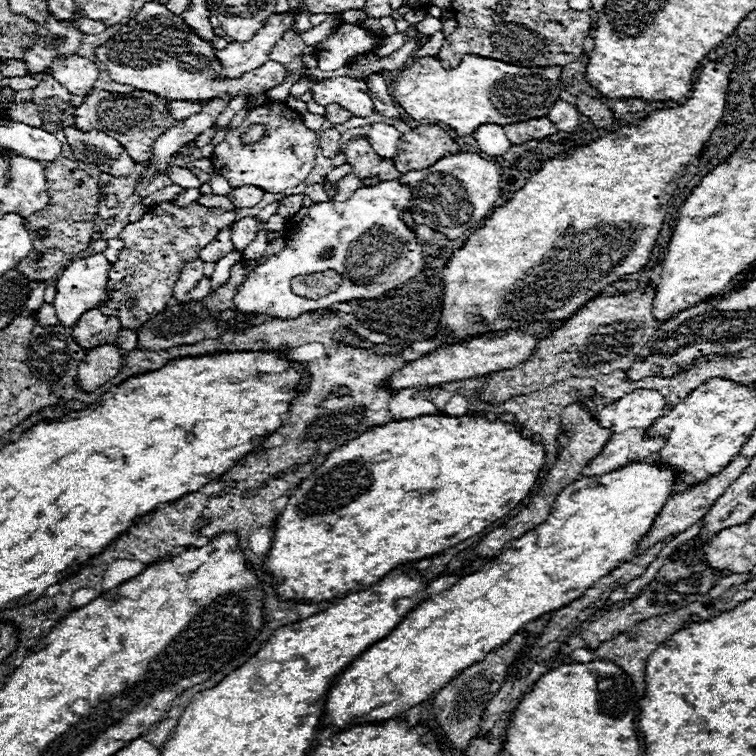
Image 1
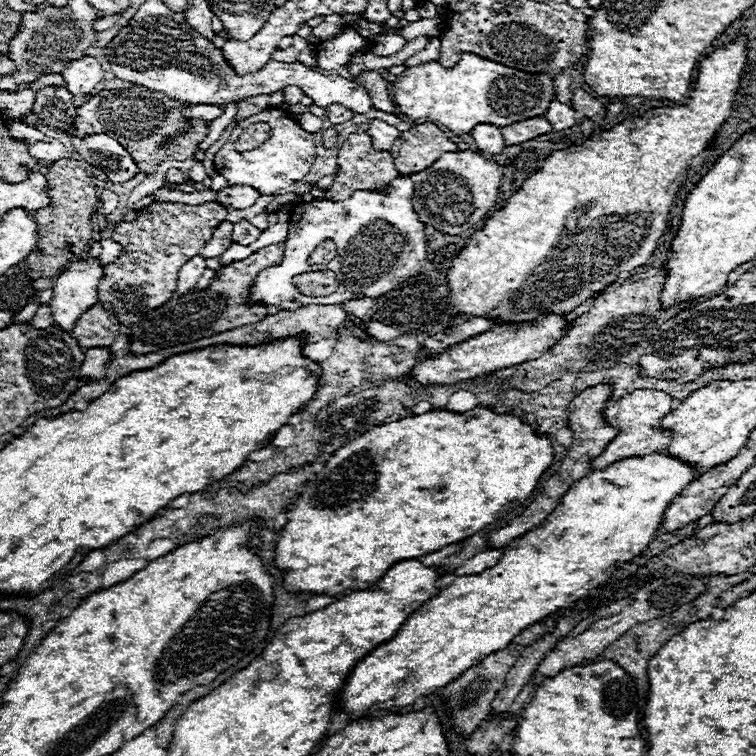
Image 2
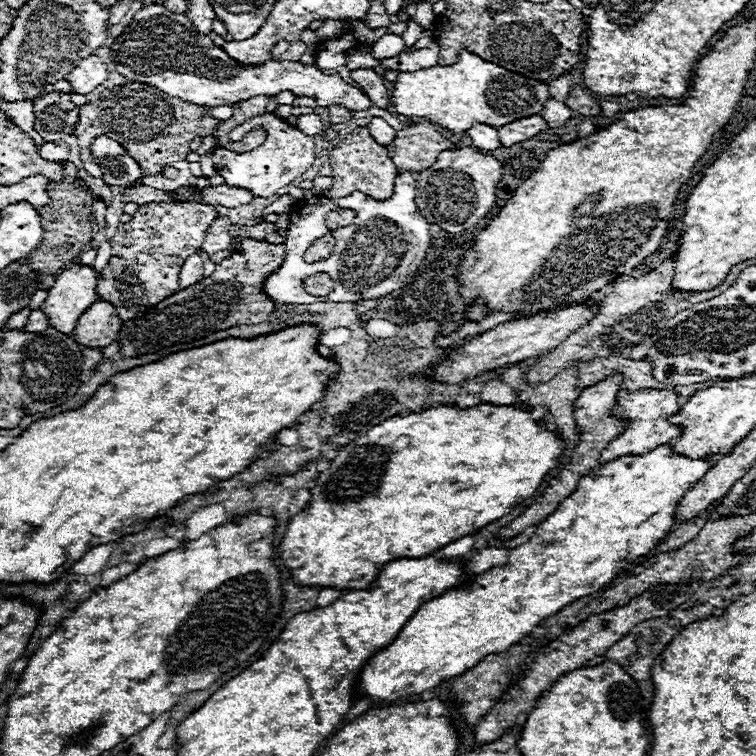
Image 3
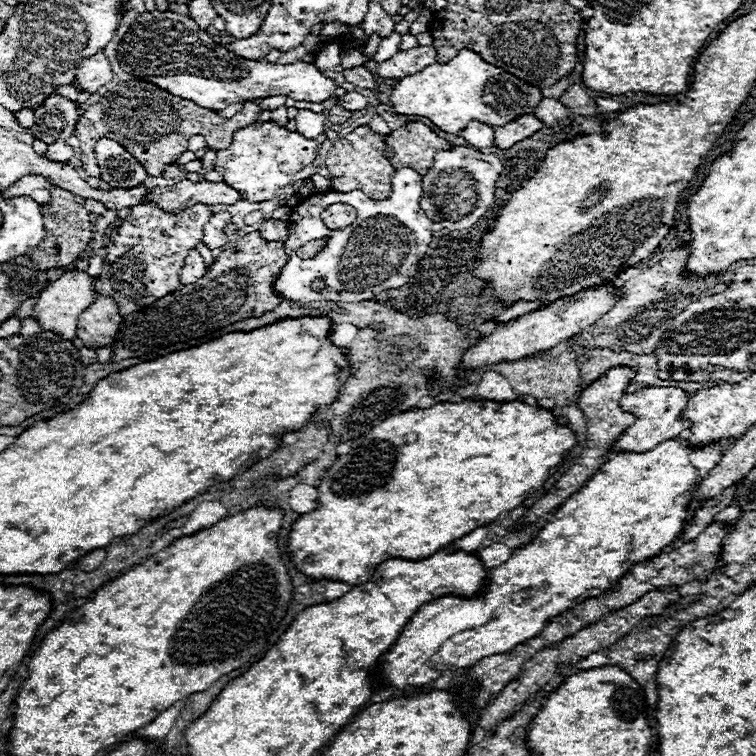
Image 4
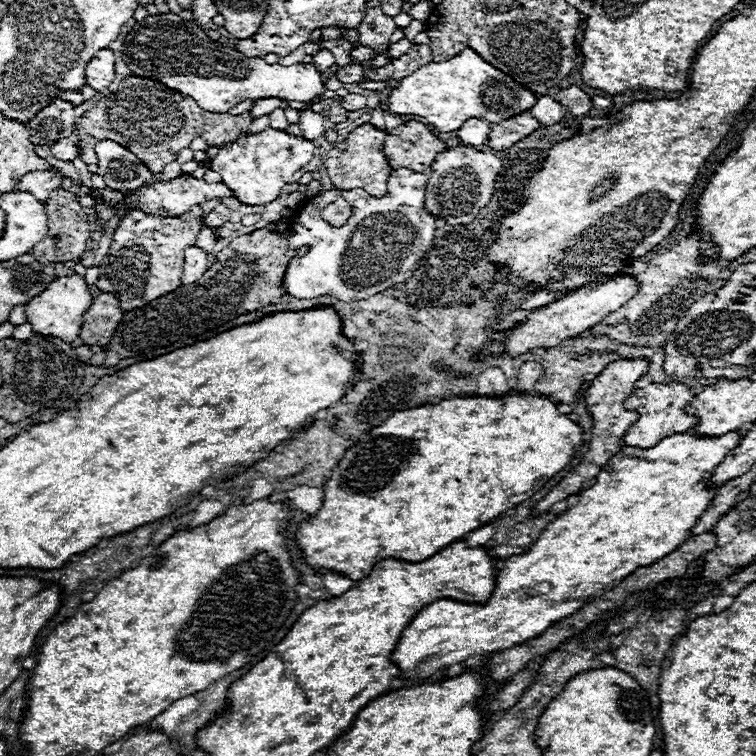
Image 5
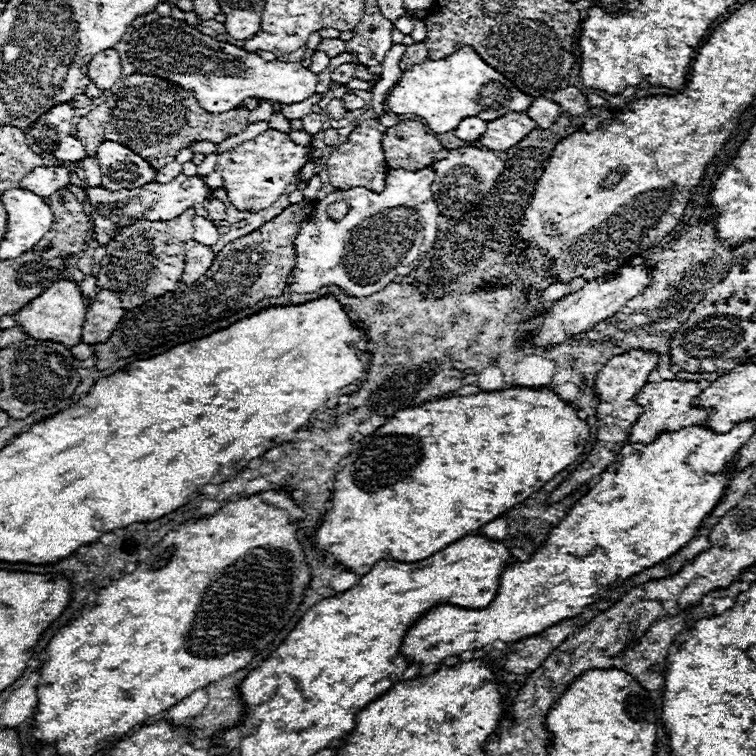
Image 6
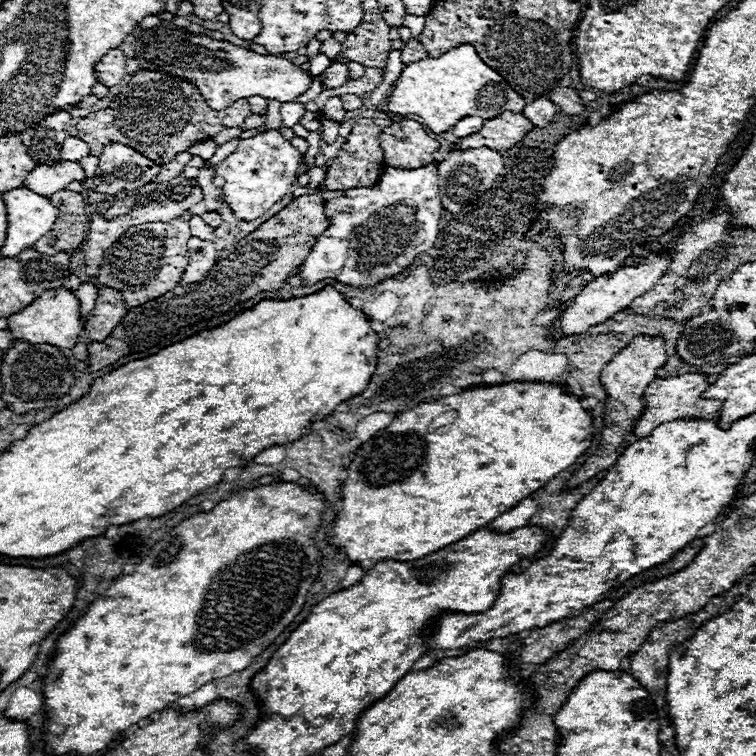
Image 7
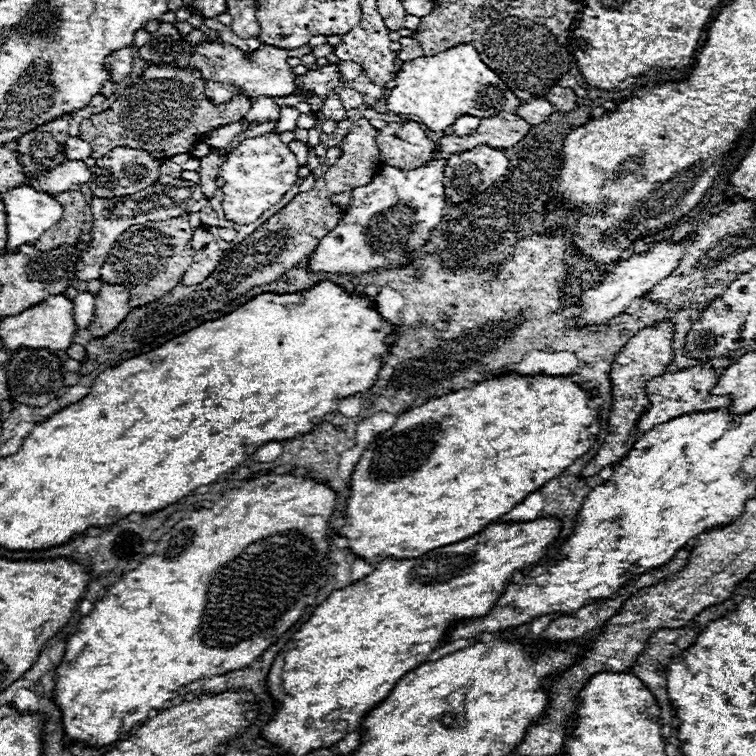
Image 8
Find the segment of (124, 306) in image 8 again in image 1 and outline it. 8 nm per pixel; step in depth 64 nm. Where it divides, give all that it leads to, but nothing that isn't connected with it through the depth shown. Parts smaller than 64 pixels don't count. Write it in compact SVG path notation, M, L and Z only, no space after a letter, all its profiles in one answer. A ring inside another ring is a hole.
M92 308L80 316L76 326L72 328L72 338L86 350L102 346L102 344L114 344L120 332L118 318L106 316L100 312L100 308Z

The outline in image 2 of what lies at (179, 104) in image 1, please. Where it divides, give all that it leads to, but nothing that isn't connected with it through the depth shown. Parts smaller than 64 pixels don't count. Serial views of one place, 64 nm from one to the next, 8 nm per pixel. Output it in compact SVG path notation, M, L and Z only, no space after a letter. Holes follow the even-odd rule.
M198 104L198 106L186 106L184 108L184 116L198 116L204 120L216 120L218 116L222 116L224 110L222 106L214 106L214 104Z

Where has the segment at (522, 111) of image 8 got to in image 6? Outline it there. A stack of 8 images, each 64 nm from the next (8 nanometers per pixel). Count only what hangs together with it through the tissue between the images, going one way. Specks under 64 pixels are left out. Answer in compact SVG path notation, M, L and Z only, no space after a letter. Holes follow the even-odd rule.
M536 98L536 100L528 106L526 114L530 114L530 116L534 118L534 122L538 124L538 128L548 128L548 126L554 124L556 118L562 114L562 108L560 108L556 102L548 100L548 98Z

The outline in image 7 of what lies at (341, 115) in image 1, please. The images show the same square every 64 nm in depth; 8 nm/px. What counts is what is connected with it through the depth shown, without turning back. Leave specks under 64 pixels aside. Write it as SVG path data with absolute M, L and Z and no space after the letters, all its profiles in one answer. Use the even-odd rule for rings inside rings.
M338 96L328 98L328 102L326 102L324 108L322 108L322 116L324 116L326 120L342 122L342 120L344 120L344 114L346 114L346 110L342 108L342 100L340 100Z

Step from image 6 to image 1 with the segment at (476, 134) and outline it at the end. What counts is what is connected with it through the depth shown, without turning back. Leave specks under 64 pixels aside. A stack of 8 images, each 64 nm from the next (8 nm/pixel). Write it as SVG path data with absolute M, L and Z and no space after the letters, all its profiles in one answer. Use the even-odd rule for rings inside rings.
M482 124L478 126L472 136L478 142L478 148L488 156L502 156L512 146L504 134L504 128L498 124Z

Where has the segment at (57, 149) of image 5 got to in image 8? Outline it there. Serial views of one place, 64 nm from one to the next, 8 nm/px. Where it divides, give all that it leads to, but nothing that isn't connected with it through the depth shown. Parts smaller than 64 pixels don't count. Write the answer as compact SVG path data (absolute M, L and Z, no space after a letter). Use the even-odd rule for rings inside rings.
M70 136L66 140L66 144L64 144L64 152L66 152L68 160L86 160L92 154L92 148L90 148L90 144L86 140Z

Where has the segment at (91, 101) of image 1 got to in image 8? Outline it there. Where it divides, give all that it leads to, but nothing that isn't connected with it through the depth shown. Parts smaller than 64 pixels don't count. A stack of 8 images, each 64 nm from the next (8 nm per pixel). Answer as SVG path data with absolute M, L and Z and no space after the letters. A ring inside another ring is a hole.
M174 62L156 64L156 66L148 66L140 74L140 78L132 80L130 86L122 90L120 98L112 104L112 108L104 110L96 116L84 118L84 122L80 124L80 138L88 140L88 144L92 146L92 158L102 158L116 146L126 146L126 148L148 150L154 158L166 160L174 154L186 154L188 150L192 150L196 146L198 136L208 134L210 130L214 130L218 126L238 122L248 110L250 110L250 98L244 94L236 94L228 102L214 106L212 100L204 94L204 78L198 70L178 68Z

